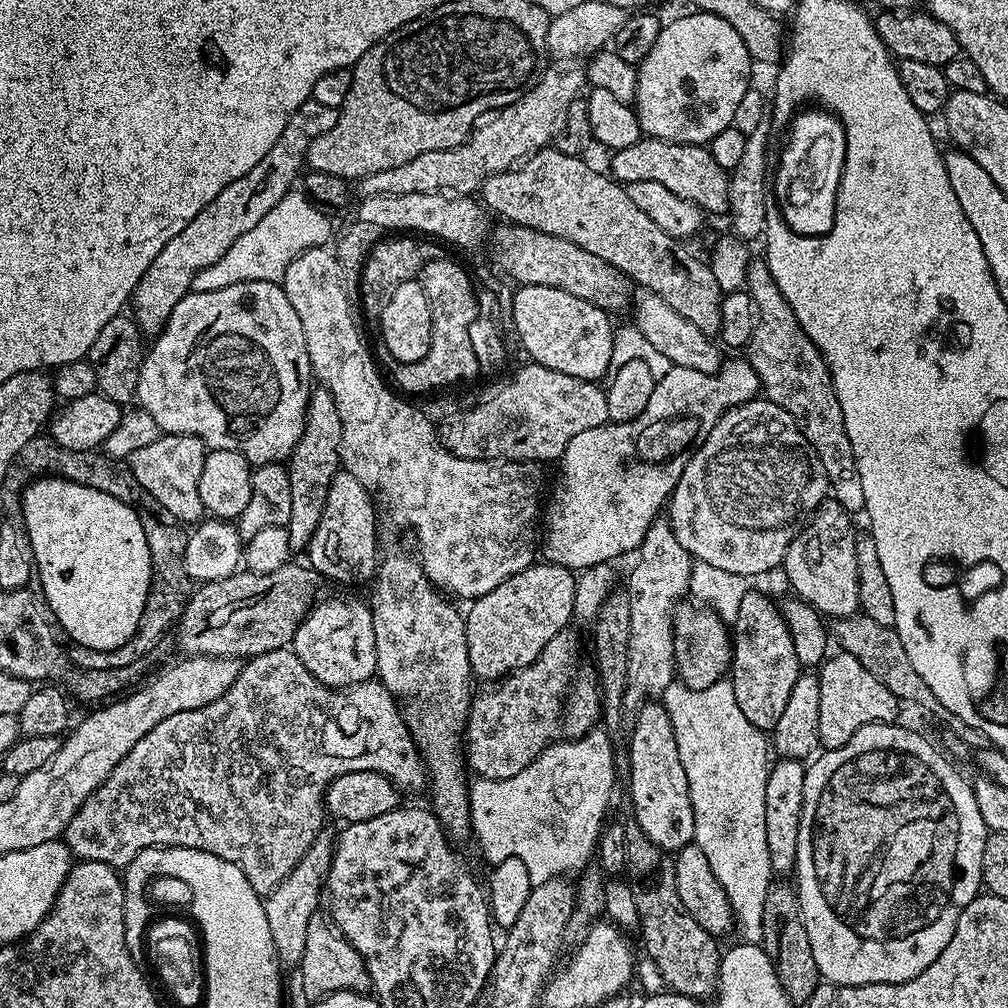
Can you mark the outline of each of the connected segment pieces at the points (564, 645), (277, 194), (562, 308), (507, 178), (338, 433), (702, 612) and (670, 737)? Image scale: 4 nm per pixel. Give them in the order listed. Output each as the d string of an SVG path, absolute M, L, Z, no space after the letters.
M572 630L559 632L554 634L554 638L550 638L550 642L546 642L542 654L538 654L538 658L530 666L519 668L503 680L485 687L488 688L485 692L477 691L473 695L466 729L466 764L473 773L476 771L477 777L485 776L495 780L514 778L514 774L537 760L549 744L558 740L582 738L591 728L601 723L600 690L597 681L589 673L588 677L584 672L576 672L576 659L579 656L576 636Z
M311 98L302 102L302 106L294 110L290 122L286 122L282 138L278 138L278 142L270 146L266 158L262 158L262 162L258 162L254 170L230 182L230 186L226 186L222 194L214 198L214 202L207 204L188 223L186 230L174 234L174 238L170 238L170 242L162 246L158 258L150 262L146 274L142 274L138 286L132 291L130 301L131 315L145 337L155 338L160 335L174 306L178 306L178 302L182 302L182 298L188 295L194 274L198 274L198 270L204 270L206 266L218 262L218 258L222 258L222 254L226 254L226 250L234 246L239 236L258 226L258 222L262 222L262 218L266 218L266 214L270 214L270 210L274 210L274 206L282 202L284 195L293 191L295 184L292 183L295 182L296 175L298 180L305 167L310 142L314 142L318 134L326 134L326 130L330 130L330 126L334 126L339 117L337 109L322 106L322 102Z
M522 284L515 290L512 324L516 327L521 346L528 351L527 359L531 363L558 370L558 374L570 374L570 378L593 382L603 381L609 375L614 331L614 324L608 321L611 320L609 313L554 286Z
M551 146L542 148L508 171L495 172L486 177L480 186L479 199L489 213L497 212L509 225L533 228L542 234L554 234L554 238L566 238L566 242L574 242L574 246L582 246L582 250L598 254L598 258L610 262L633 285L639 286L643 291L658 294L658 298L662 298L666 306L670 306L670 310L678 310L682 318L694 322L707 336L715 337L720 330L722 291L709 265L703 259L700 261L694 253L687 252L677 237L666 234L666 230L656 225L650 214L638 210L638 205L631 200L623 183L617 182L611 175L603 176L602 173L595 172L586 161L587 159L578 156L562 154Z
M319 386L308 393L308 409L304 415L304 429L294 446L292 455L286 461L290 478L290 518L287 522L288 546L293 553L303 553L307 549L310 538L314 538L314 530L318 530L318 522L322 522L322 510L326 510L326 494L330 494L330 482L334 482L337 472L341 471L340 451L342 450L342 418L338 418L338 406L334 406L334 398L330 390Z
M684 602L677 607L672 617L674 626L674 662L679 683L694 689L702 689L725 679L732 666L733 637L726 625L725 617L707 606Z
M649 702L635 713L636 722L632 726L632 737L628 740L628 792L632 795L632 808L636 825L654 842L654 846L675 854L695 841L694 806L690 802L690 786L686 778L686 770L682 770L682 758L678 758L678 742L674 738L674 726L670 722L670 714L666 714L663 703Z

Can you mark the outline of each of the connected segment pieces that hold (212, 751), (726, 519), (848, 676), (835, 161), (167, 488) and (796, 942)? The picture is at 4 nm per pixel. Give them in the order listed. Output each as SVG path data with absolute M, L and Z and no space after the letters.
M285 646L278 650L270 650L261 656L251 657L241 667L238 678L226 690L226 694L222 694L222 698L198 710L170 714L170 718L158 722L158 726L154 726L154 730L150 730L150 734L146 734L146 738L142 738L142 742L138 742L138 746L134 746L134 750L130 750L130 754L126 754L122 762L118 762L118 766L114 766L106 782L102 782L102 786L98 786L98 790L94 790L94 794L90 794L90 798L82 802L78 814L70 818L62 839L77 861L106 862L111 868L117 870L127 868L129 862L147 848L206 850L206 854L214 854L218 858L226 858L226 862L237 864L242 874L246 874L246 882L250 882L257 896L267 898L278 886L278 882L282 882L282 878L286 878L286 874L290 874L290 870L298 866L306 850L310 850L314 839L312 823L315 822L316 815L324 808L324 791L328 788L328 783L342 774L358 770L382 774L404 794L416 792L420 787L422 789L425 787L424 762L420 759L420 753L416 750L408 724L404 721L401 705L392 695L391 690L376 678L355 684L352 688L333 690L326 687L322 682L318 682L318 678L314 678L314 674L310 674L310 670L306 670L306 666L302 666L302 662L296 657L291 647Z
M757 398L729 408L710 430L706 442L686 462L686 470L666 505L666 522L693 561L710 562L710 566L730 574L753 578L783 565L790 542L794 542L829 492L826 470L822 470L814 446L806 442L796 419L782 406Z
M843 650L837 653L837 656L829 655L818 668L822 690L822 723L818 726L818 734L820 748L824 750L850 742L850 738L854 738L862 726L887 724L897 719L896 696L890 694L890 690L886 690L886 686L882 686L882 682L878 682L878 678L874 678L874 674L870 674L870 670L866 670L866 666L854 658L854 654Z
M808 104L808 108L770 108L770 144L764 224L784 224L796 240L828 240L828 236L836 232L836 220L840 220L840 188L844 188L844 172L848 172L848 124L844 124L844 116L840 116L836 108L820 108L820 104Z
M162 434L150 446L141 446L127 458L128 469L138 482L164 507L173 521L192 526L205 519L202 498L198 498L198 478L202 478L202 462L206 445L196 436Z
M774 880L767 888L762 908L762 936L761 947L773 959L788 999L793 1005L805 1005L821 983L822 977L817 970L813 951L810 950L810 938L807 937L805 920L802 918L800 898L791 883Z

